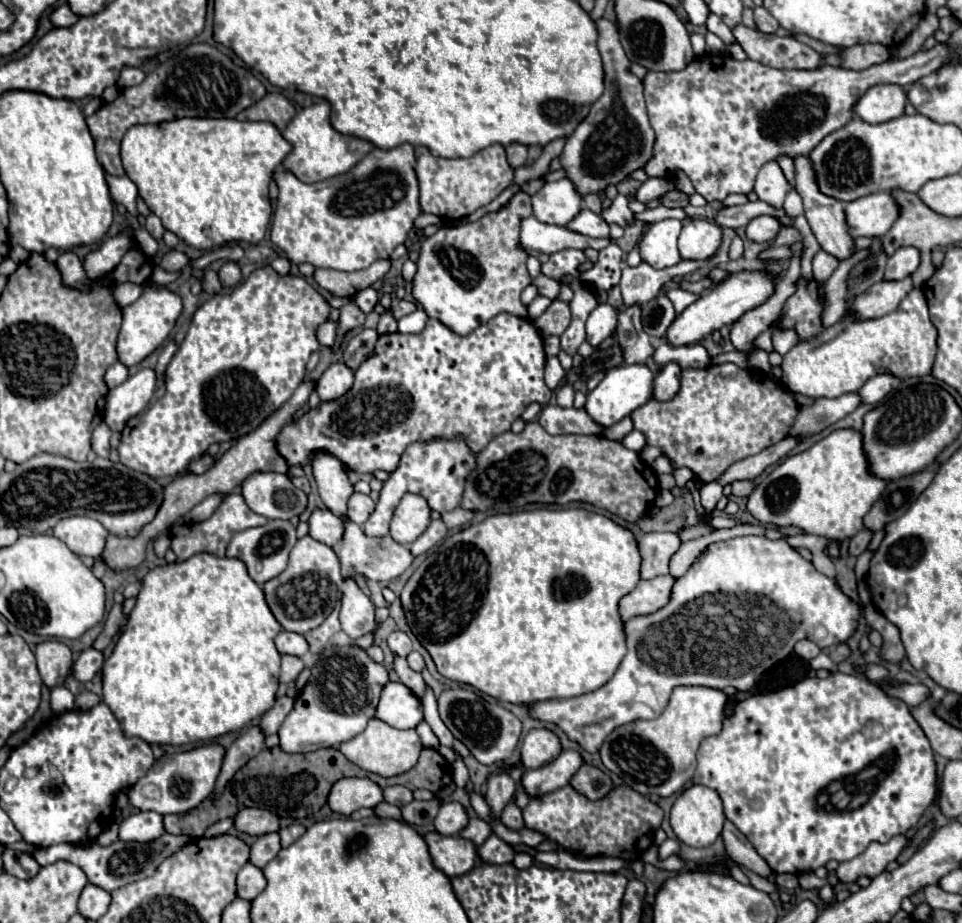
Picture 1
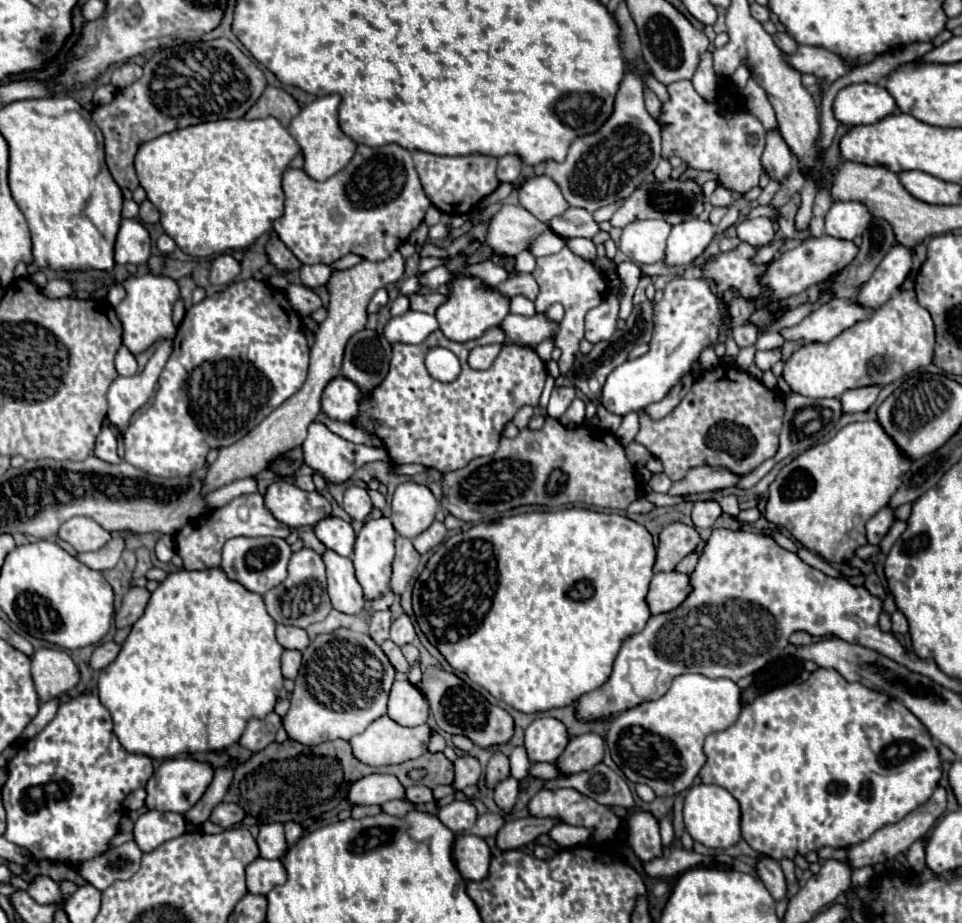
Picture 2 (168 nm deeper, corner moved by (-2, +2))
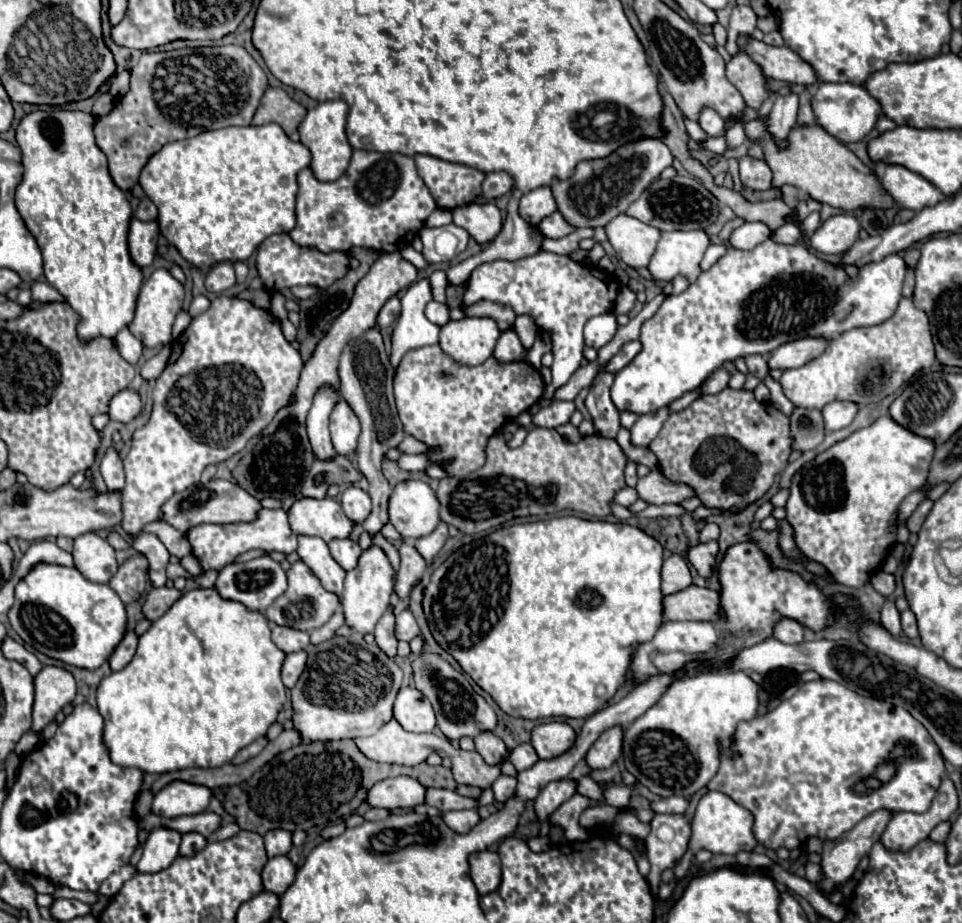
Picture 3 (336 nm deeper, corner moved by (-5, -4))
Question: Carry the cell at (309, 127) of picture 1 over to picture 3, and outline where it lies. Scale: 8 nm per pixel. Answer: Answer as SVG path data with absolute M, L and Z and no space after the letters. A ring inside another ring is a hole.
M325 101L307 113L299 125L301 143L311 151L311 171L319 181L335 181L345 173L351 159L351 145L345 137L345 119L347 119L345 101Z

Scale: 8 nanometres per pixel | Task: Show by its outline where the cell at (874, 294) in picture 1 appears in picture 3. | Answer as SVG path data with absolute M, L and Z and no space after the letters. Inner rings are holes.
M803 337L777 347L769 355L769 369L793 369L819 357L829 345L825 337Z

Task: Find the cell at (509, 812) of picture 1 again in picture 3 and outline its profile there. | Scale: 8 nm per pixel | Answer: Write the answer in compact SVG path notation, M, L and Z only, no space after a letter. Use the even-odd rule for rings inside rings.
M499 775L497 781L491 785L491 789L493 789L493 793L495 793L495 801L505 803L505 801L513 795L515 785L517 785L517 779L513 779L513 777L505 777L505 775Z

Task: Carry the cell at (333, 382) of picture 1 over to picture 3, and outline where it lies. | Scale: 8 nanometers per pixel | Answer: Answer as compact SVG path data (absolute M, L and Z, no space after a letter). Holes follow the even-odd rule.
M339 399L331 411L331 439L339 455L353 455L361 433L359 419L345 399Z

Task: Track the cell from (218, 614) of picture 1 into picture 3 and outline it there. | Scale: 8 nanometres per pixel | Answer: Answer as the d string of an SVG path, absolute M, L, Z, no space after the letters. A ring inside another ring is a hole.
M191 589L185 591L169 609L163 617L151 623L151 627L139 637L137 653L131 659L131 663L105 677L99 687L97 687L97 709L105 719L105 743L111 753L111 761L121 765L121 767L139 767L145 773L169 773L169 771L179 771L187 767L219 767L223 763L229 763L239 749L245 745L253 743L257 737L265 735L269 725L277 721L277 713L285 703L285 685L281 681L281 665L283 665L285 653L273 643L271 639L271 629L269 621L263 613L259 611L249 611L245 605L239 601L223 599L217 589Z

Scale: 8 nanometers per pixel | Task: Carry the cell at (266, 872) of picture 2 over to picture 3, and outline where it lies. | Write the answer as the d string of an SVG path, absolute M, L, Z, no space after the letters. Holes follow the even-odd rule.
M271 857L261 873L265 891L281 895L293 883L295 871L295 865L287 857Z

